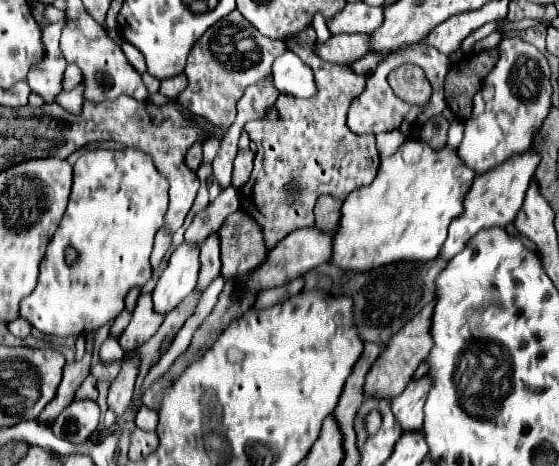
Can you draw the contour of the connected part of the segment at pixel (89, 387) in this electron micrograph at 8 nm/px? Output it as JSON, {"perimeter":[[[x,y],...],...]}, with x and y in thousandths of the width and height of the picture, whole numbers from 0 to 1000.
{"perimeter":[[[156,805],[148,826],[134,843],[138,856],[174,856],[174,813],[166,805]]]}

